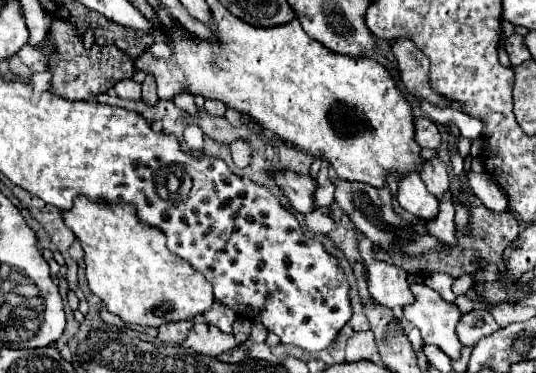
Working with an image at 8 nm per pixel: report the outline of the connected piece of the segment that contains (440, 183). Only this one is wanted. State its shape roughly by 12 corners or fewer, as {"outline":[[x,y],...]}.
{"outline":[[434,156],[420,168],[420,178],[434,196],[450,188],[448,166]]}

